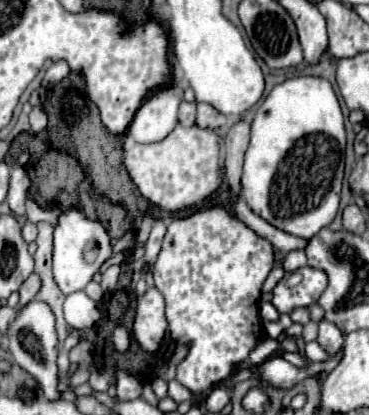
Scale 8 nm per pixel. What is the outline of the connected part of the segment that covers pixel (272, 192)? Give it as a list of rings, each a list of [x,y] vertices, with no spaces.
[[[293,77],[273,87],[255,113],[251,125],[251,143],[245,153],[241,195],[251,211],[277,229],[311,239],[321,227],[327,227],[339,209],[339,193],[345,165],[345,127],[335,91],[321,77]]]

